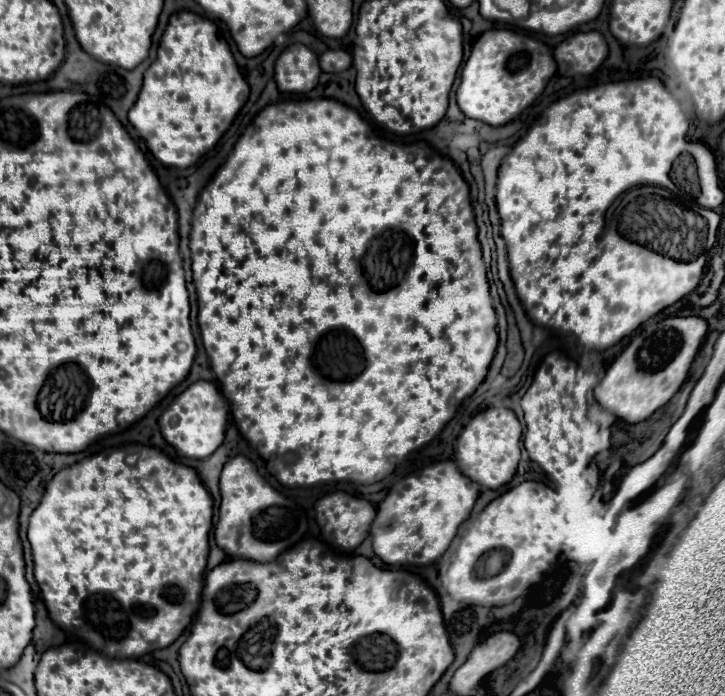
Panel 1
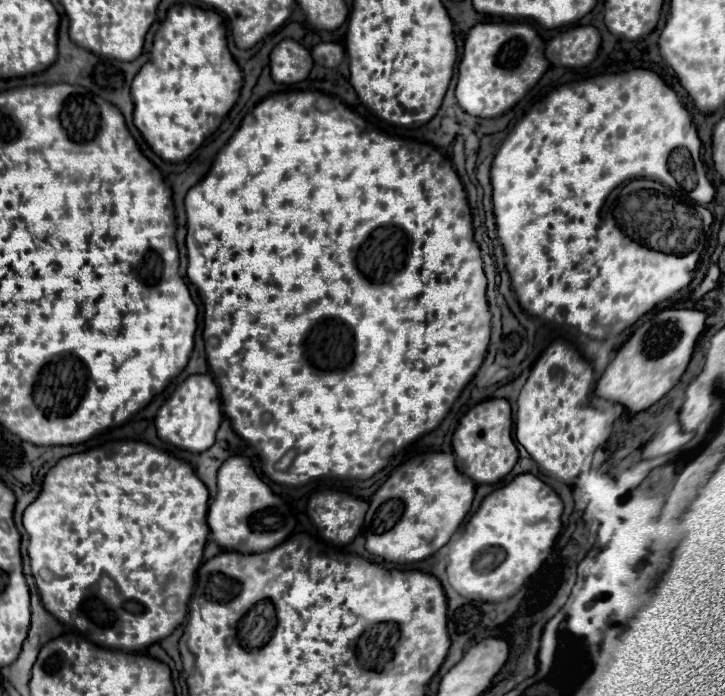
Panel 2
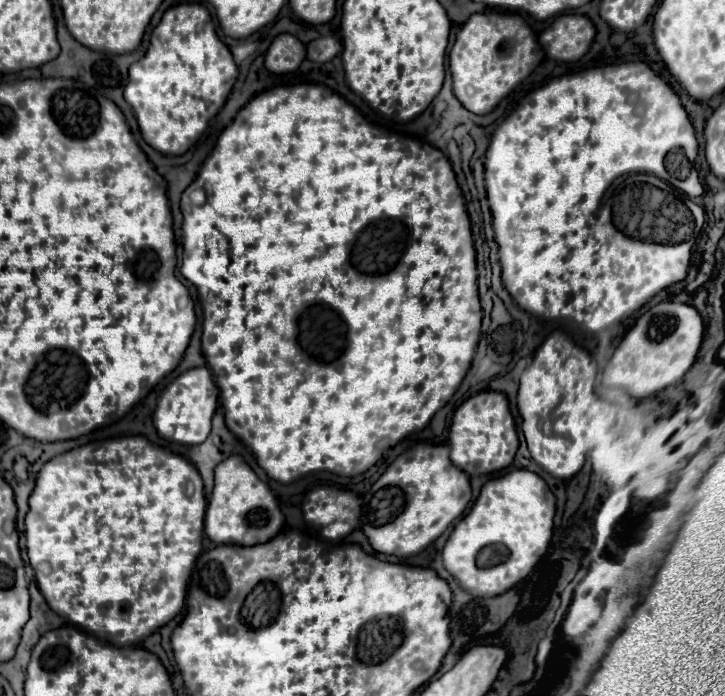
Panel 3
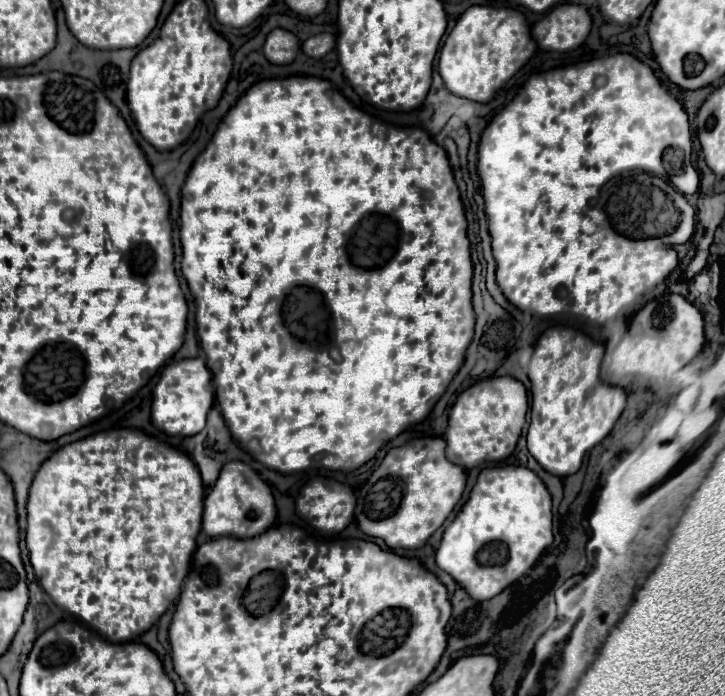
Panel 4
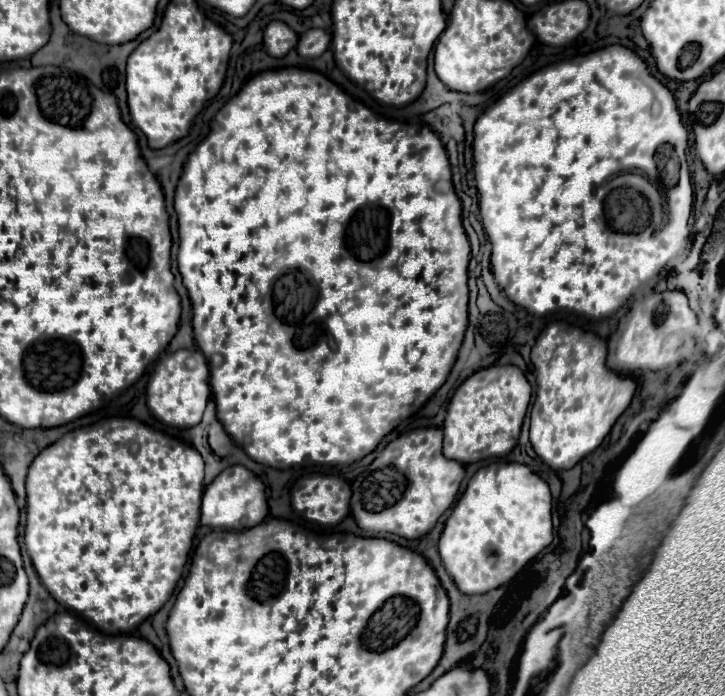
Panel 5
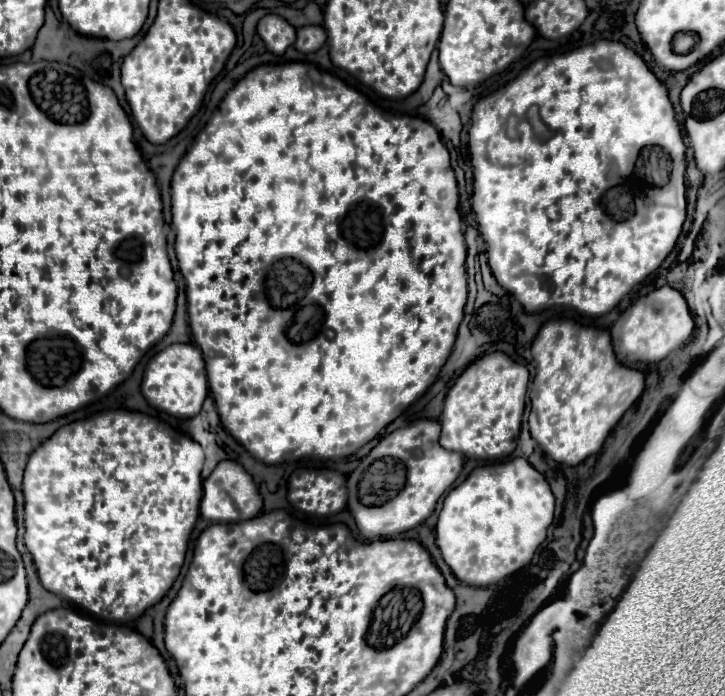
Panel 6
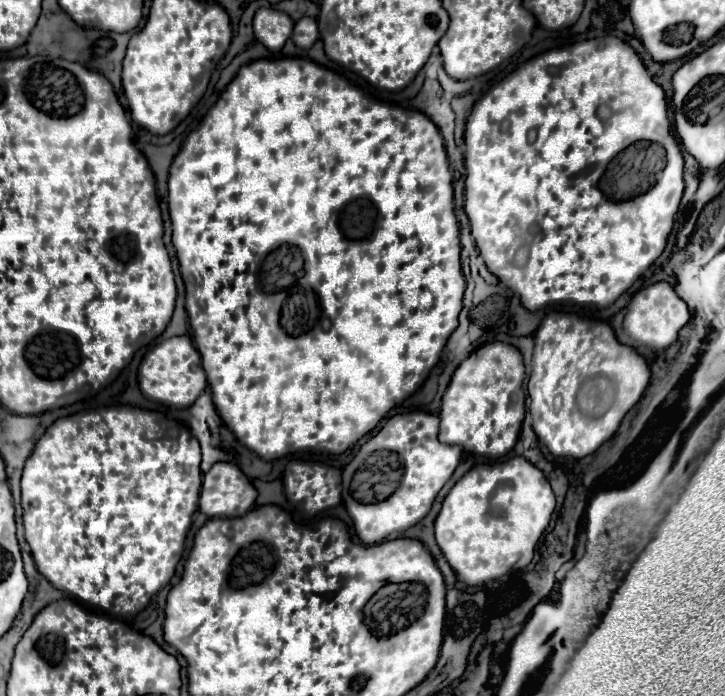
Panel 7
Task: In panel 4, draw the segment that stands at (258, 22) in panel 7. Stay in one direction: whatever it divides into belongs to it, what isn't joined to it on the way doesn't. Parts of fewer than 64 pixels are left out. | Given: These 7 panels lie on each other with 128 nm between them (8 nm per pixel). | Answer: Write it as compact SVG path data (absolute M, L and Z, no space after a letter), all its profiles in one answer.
M282 28L272 30L264 42L264 54L266 54L268 62L272 62L272 64L294 62L298 50L300 50L300 40L292 32L282 30Z

